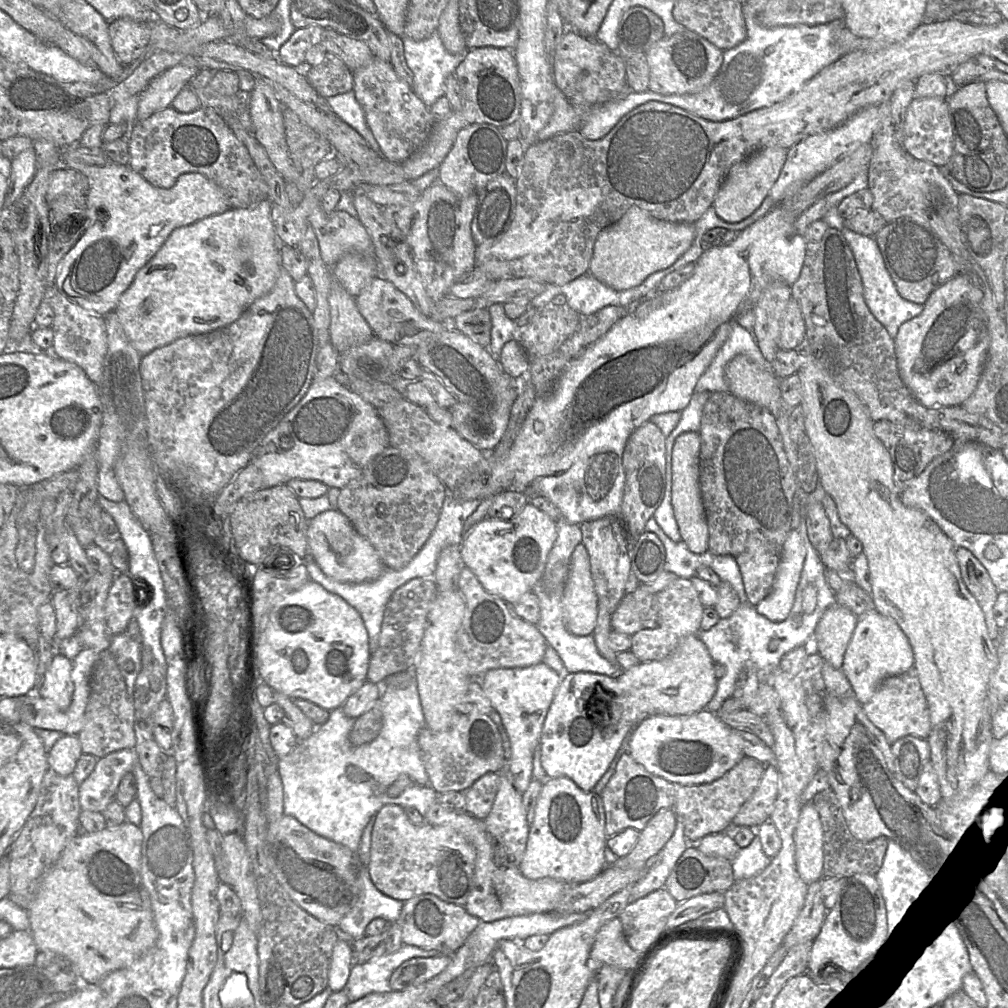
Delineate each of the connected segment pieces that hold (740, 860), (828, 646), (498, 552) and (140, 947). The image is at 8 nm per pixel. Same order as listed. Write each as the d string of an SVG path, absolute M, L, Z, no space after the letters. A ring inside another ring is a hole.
M755 834L752 842L748 846L740 848L738 854L732 860L735 881L759 874L770 864L770 861L771 858L762 849L760 836Z
M836 603L828 608L813 634L815 648L825 661L841 668L859 617Z
M530 503L509 519L484 518L460 544L463 562L477 577L482 587L489 593L515 603L524 593L531 591L534 584L543 576L548 554L556 539L556 522Z
M125 821L118 827L106 827L95 833L78 833L68 842L57 862L42 878L34 899L27 910L30 922L29 931L38 951L50 951L66 959L82 983L96 984L109 973L130 966L152 949L158 940L159 933L156 928L150 897L141 878L142 841L143 833L140 826L136 826L128 821Z

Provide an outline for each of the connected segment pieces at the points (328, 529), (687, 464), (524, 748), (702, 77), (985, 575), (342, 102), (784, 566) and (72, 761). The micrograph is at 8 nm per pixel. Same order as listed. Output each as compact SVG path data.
M337 509L320 513L308 521L307 543L309 554L330 578L349 583L360 583L378 578L385 570L373 545L354 528L349 519Z
M684 432L676 438L672 449L672 508L681 534L681 540L691 552L696 554L708 550L709 538L699 483L700 443L699 432Z
M544 662L527 667L490 669L481 676L485 695L496 710L508 734L511 746L507 772L515 789L523 794L533 779L533 754L539 744L543 723L560 676Z
M687 29L656 41L645 53L649 90L662 95L697 93L707 87L723 62L723 50Z
M957 547L956 558L967 589L984 613L989 636L998 643L1002 629L998 627L994 619L993 608L999 592L986 568L970 550Z
M353 90L326 99L333 112L357 131L373 151L380 154L379 145L366 123L364 112Z
M792 530L783 545L781 559L771 591L762 601L755 605L756 611L759 614L773 622L782 622L788 617L794 604L796 590L801 578L805 559L806 547L804 541L797 530Z
M63 734L48 754L48 766L57 774L68 776L74 772L81 755L82 749L78 736Z

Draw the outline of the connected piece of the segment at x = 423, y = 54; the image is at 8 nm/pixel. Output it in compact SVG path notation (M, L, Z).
M437 32L428 38L415 41L401 37L404 58L413 73L413 92L429 108L444 95L446 78L455 72L465 53L448 52Z

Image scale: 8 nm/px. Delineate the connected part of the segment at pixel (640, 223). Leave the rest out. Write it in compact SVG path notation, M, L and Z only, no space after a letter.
M631 206L620 220L599 233L588 270L607 286L626 290L673 264L690 248L694 236L694 224L657 219L646 210Z

